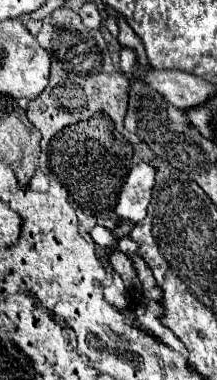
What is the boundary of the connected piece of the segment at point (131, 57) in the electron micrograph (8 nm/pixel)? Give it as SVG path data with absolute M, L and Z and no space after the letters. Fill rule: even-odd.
M123 48L123 50L121 50L121 70L123 70L125 74L129 74L129 76L133 76L133 72L139 70L139 66L137 66L137 56L135 56L135 52L133 52L131 48Z

